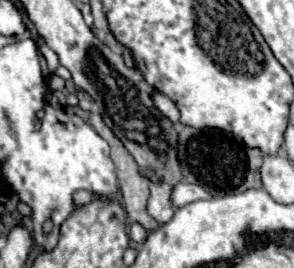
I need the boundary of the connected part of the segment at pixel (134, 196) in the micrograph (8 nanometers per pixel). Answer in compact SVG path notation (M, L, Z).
M90 114L88 124L110 144L112 148L112 162L118 172L118 182L122 190L122 204L128 212L128 218L132 222L138 222L142 228L156 230L160 224L146 212L146 200L148 200L148 180L142 180L138 166L134 158L128 154L124 144L114 136L114 132L104 124L100 114Z

